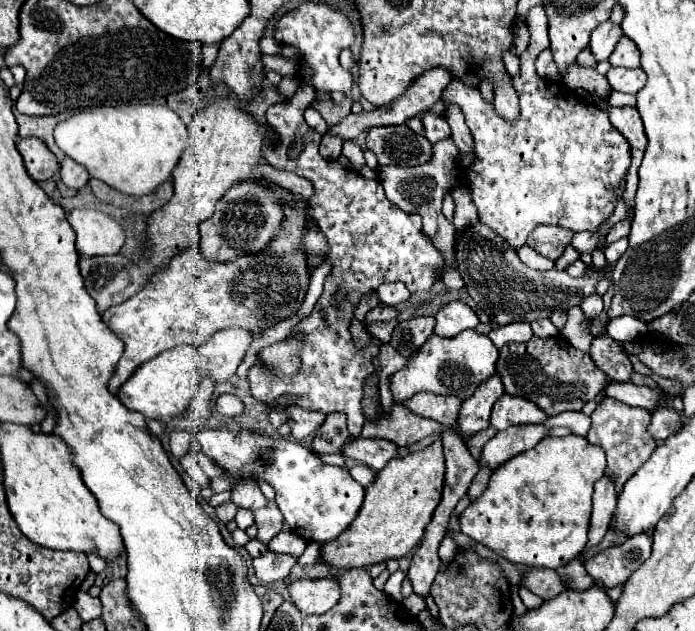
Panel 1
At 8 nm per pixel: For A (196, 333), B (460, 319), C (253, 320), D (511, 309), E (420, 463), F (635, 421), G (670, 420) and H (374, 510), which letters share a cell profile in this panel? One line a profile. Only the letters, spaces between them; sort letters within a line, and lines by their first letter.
A C
B
D
E H
F
G

